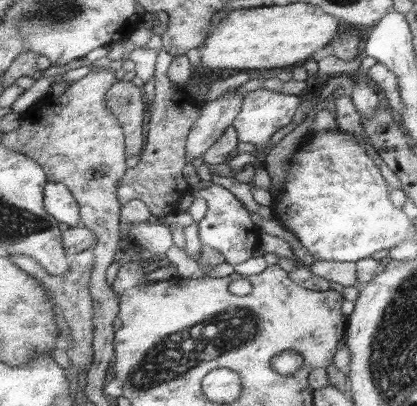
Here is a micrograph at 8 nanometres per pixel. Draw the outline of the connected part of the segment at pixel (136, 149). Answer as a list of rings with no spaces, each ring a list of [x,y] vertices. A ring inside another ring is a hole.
[[[119,81],[110,88],[107,95],[108,109],[118,115],[119,123],[128,133],[128,157],[141,155],[147,144],[144,135],[146,103],[142,88],[132,82]]]

